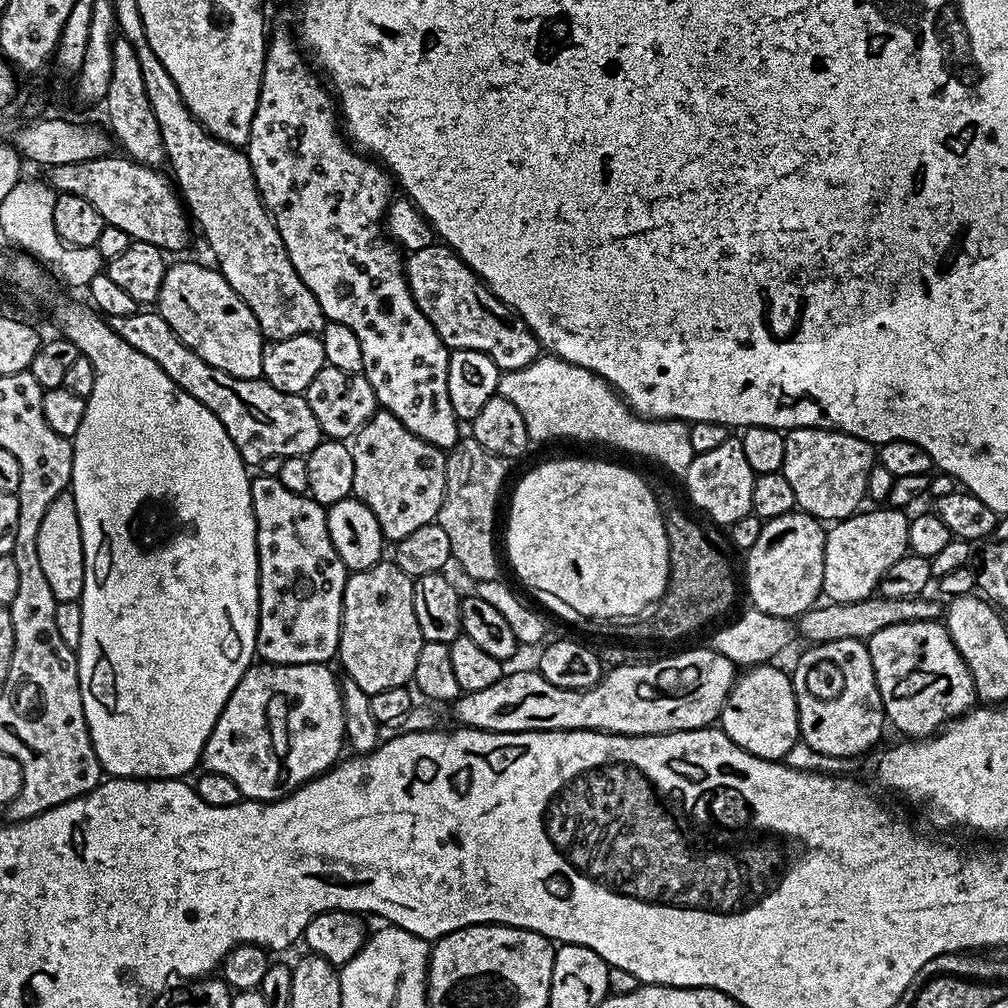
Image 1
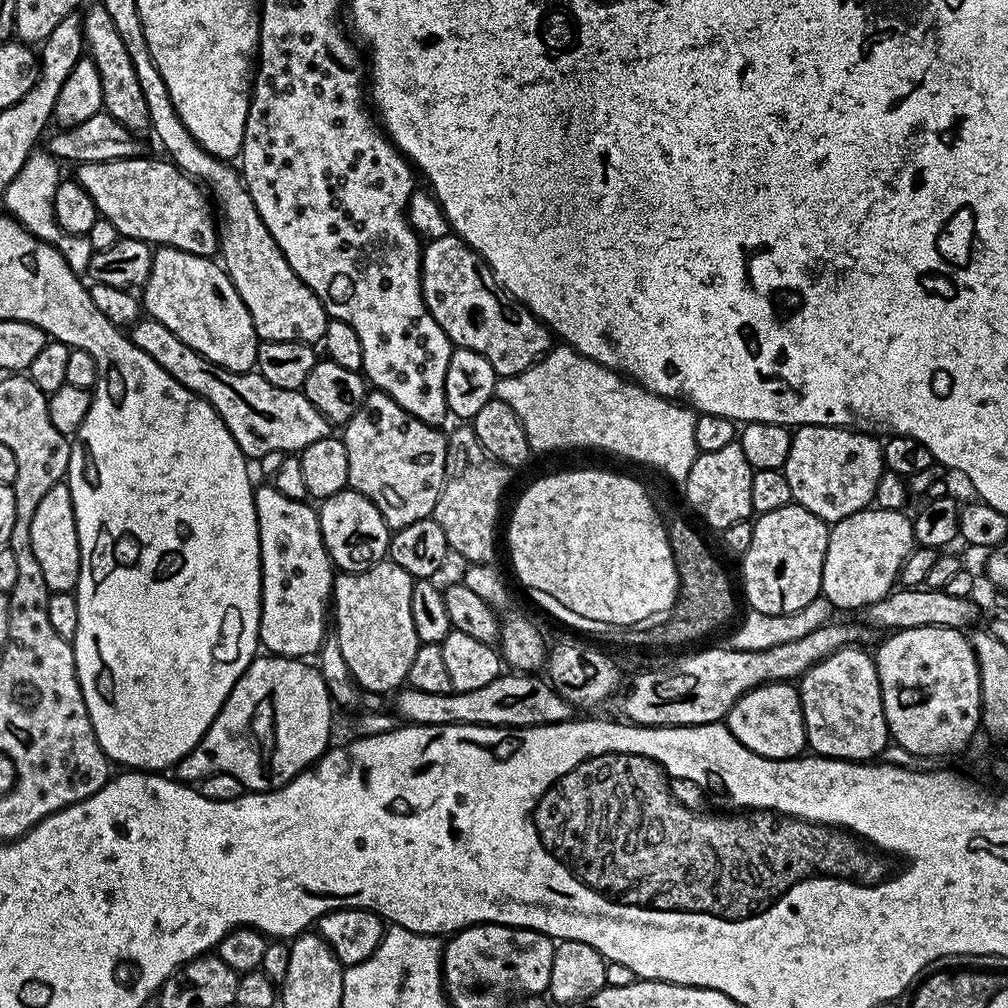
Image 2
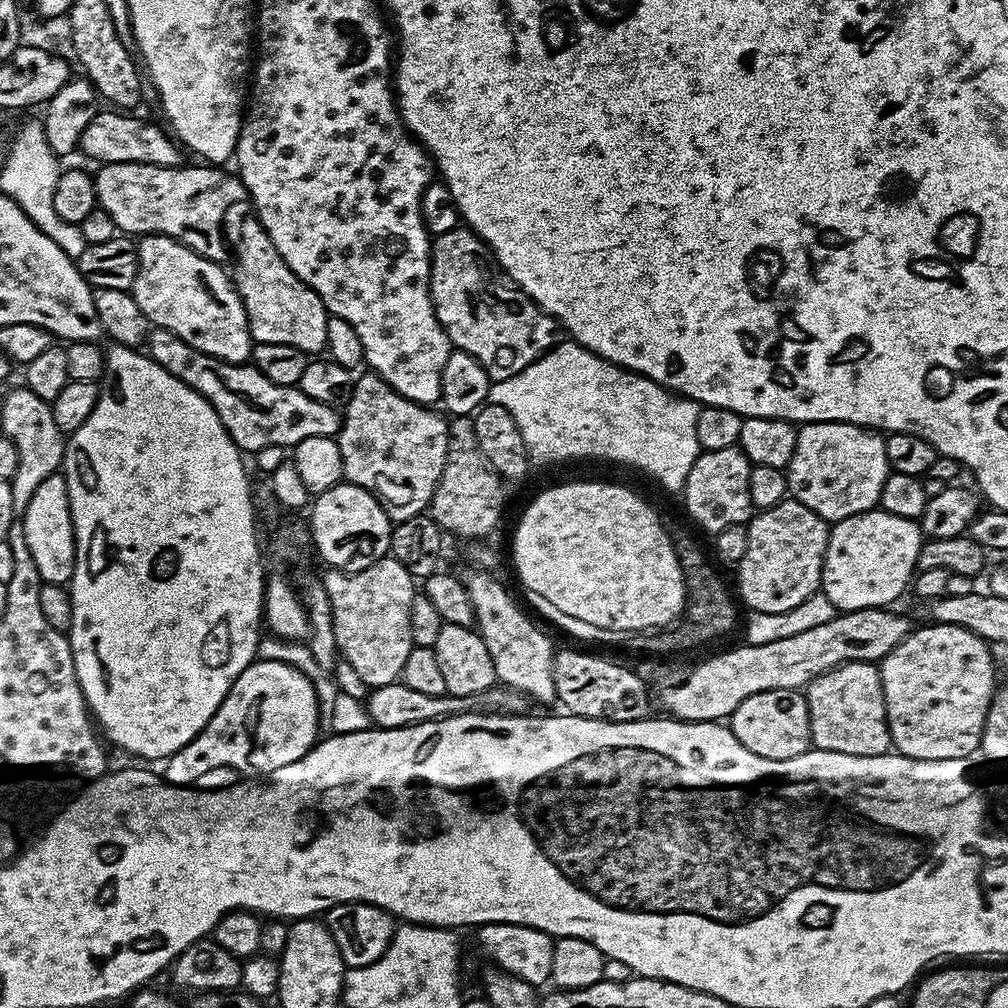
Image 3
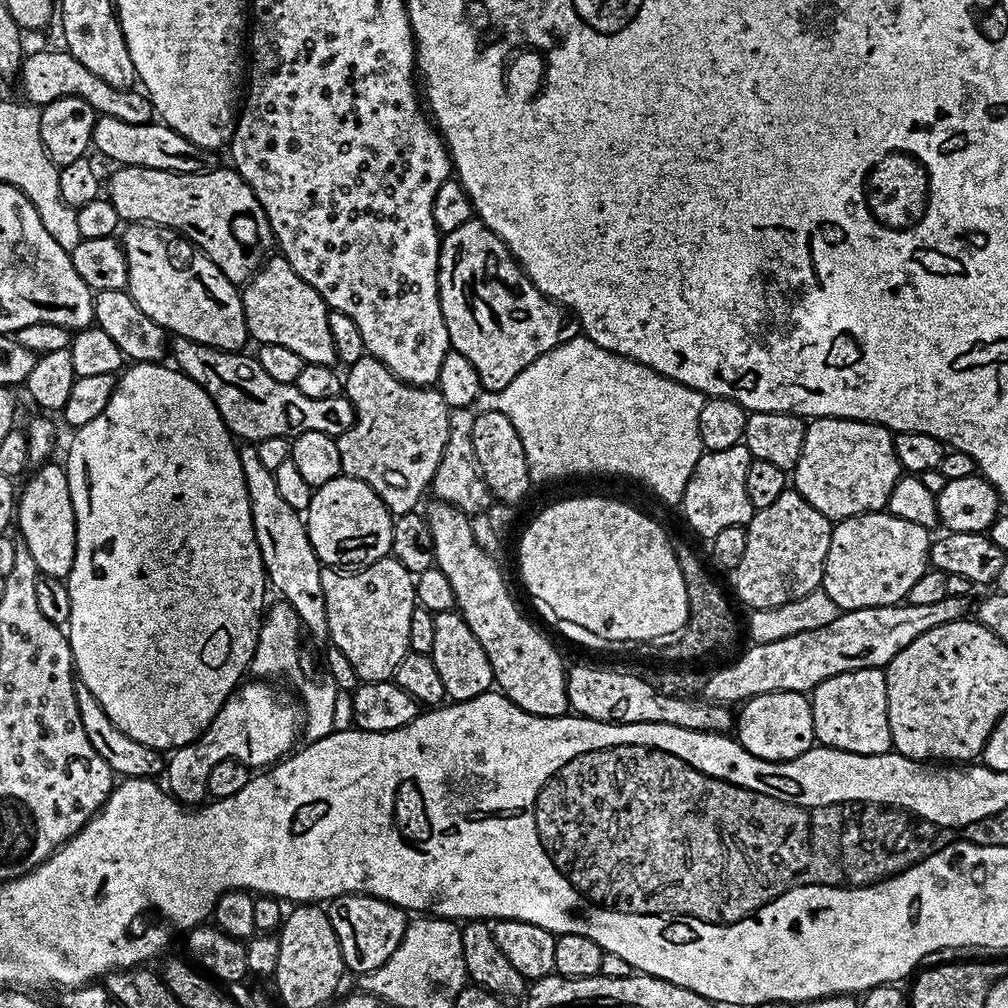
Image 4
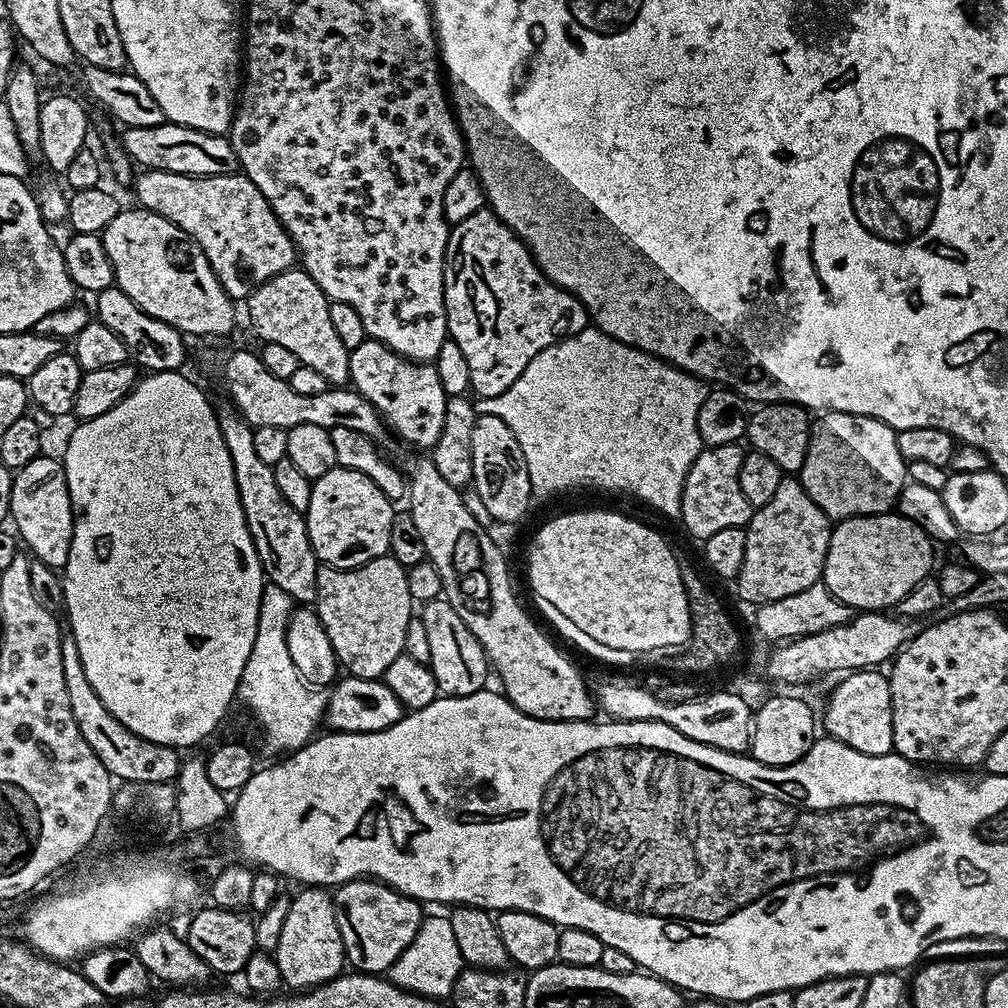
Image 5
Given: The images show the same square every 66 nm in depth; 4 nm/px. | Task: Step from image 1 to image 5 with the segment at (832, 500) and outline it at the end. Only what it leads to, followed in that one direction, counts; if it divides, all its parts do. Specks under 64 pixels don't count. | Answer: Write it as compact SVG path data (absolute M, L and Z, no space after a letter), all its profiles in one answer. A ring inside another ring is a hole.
M825 411L824 416L812 425L810 446L806 450L806 462L798 474L804 489L814 498L814 502L830 518L849 516L879 516L893 511L899 501L900 491L908 480L908 466L898 450L897 429L872 416L859 416L845 412Z

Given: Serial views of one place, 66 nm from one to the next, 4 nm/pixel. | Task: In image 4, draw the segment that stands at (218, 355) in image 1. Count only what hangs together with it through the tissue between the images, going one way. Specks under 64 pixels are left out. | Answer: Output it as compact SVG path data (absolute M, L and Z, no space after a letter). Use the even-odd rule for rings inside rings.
M129 223L123 232L122 243L128 263L126 291L132 295L142 314L154 318L154 322L158 322L158 326L162 326L173 337L181 336L223 352L239 352L245 347L244 343L249 343L241 293L237 285L231 284L226 274L222 274L222 270L218 270L218 266L214 266L214 262L206 258L204 252L173 228L163 228L161 224Z

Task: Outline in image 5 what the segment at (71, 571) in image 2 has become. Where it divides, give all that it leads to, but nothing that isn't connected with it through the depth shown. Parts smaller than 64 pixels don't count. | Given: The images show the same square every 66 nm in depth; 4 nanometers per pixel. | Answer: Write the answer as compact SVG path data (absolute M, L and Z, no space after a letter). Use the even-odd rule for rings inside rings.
M41 454L34 458L34 462L26 462L26 466L15 469L10 494L10 520L16 523L15 531L23 547L25 544L35 559L57 570L65 568L70 558L73 519L64 466L57 457L55 460L52 456Z

